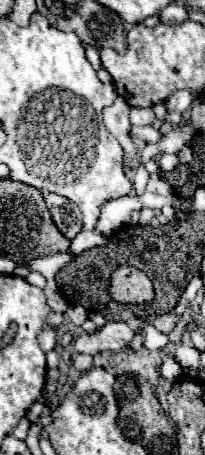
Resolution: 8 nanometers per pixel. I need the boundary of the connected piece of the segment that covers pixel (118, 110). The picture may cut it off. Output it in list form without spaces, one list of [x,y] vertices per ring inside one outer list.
[[[116,98],[112,102],[112,106],[106,106],[102,110],[104,114],[104,126],[110,130],[112,136],[116,136],[116,140],[120,142],[120,146],[124,148],[124,166],[130,168],[132,160],[134,160],[134,152],[136,152],[136,144],[134,140],[130,138],[130,120],[128,120],[128,114],[130,114],[130,106],[124,102],[124,98]]]

